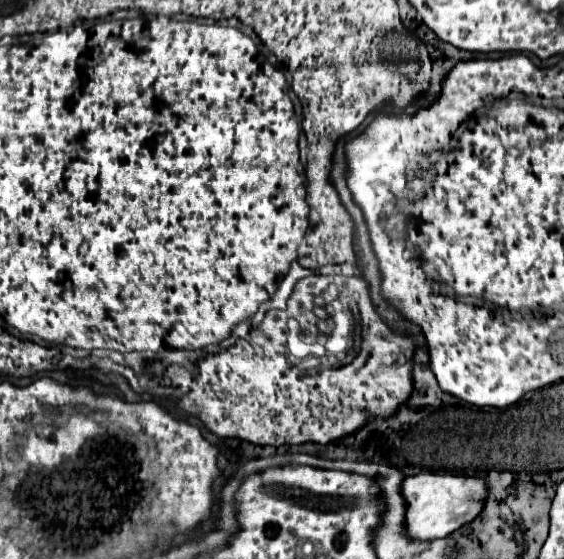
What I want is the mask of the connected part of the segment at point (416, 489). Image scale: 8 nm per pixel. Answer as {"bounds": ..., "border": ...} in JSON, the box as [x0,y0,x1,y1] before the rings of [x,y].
{"bounds":[403,473,489,541],"border":[[[419,473],[407,477],[403,483],[403,493],[409,503],[407,509],[407,535],[415,541],[431,541],[447,537],[449,533],[469,525],[481,515],[489,497],[489,483],[483,477],[465,475],[439,475],[439,473]]]}

